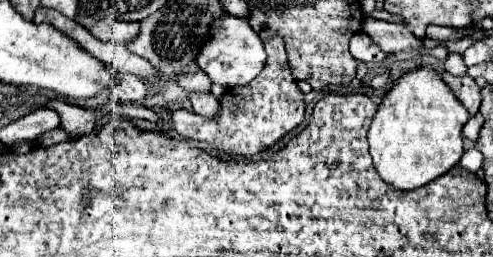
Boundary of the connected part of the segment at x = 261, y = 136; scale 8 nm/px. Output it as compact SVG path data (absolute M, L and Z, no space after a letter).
M274 35L266 42L266 64L262 72L246 86L236 86L226 90L220 96L220 112L216 118L194 116L186 124L176 124L180 136L190 140L208 142L210 146L236 154L236 156L254 156L260 150L266 150L274 142L278 142L284 134L296 128L304 118L304 94L292 78L292 70L288 64L284 40Z

